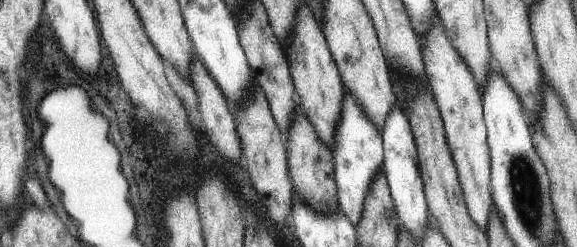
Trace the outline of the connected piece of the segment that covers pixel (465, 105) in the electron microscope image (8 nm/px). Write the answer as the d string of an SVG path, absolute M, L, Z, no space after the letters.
M434 16L433 27L424 38L417 36L422 50L422 60L426 69L427 84L433 92L441 118L445 123L446 137L457 165L458 176L464 189L469 215L481 226L489 227L492 195L492 157L487 139L484 96L465 58L458 52L445 30L445 25Z

